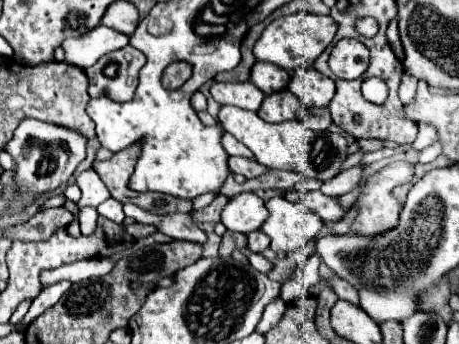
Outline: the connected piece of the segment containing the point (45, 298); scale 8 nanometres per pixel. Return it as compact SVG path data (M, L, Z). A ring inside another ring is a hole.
M62 281L62 283L56 283L56 285L46 287L46 289L32 301L32 305L30 305L30 309L28 309L22 325L29 325L30 321L34 321L40 313L44 313L46 309L50 309L50 307L64 295L64 291L66 291L68 287L70 287L68 281Z

